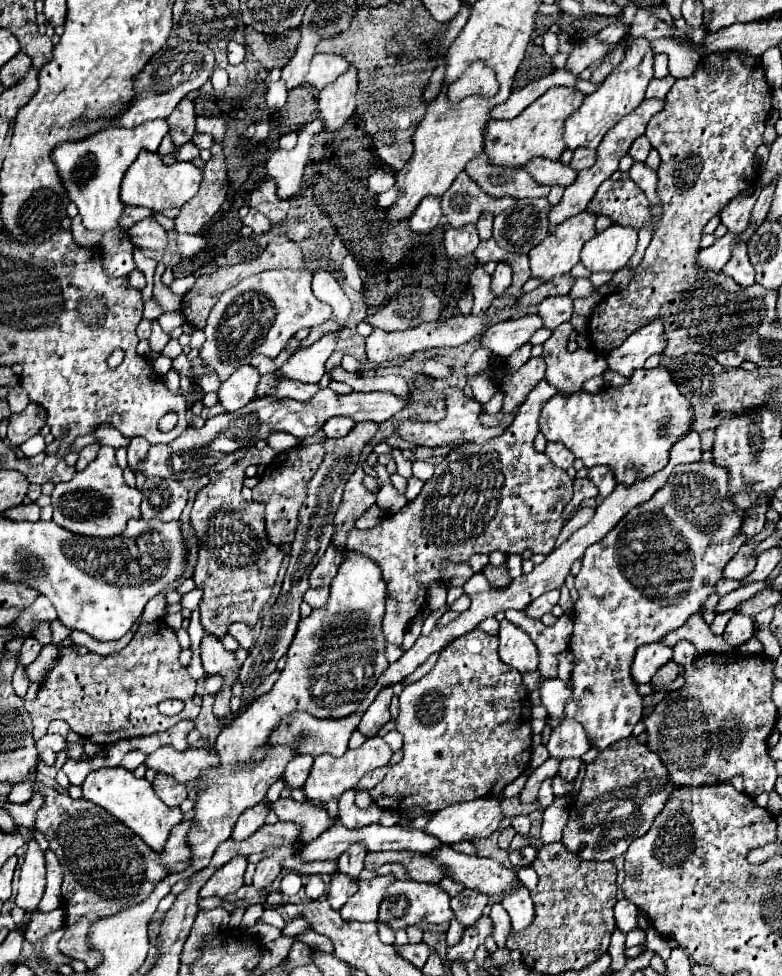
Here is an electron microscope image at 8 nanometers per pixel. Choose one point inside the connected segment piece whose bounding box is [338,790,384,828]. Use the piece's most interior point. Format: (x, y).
(349, 814)

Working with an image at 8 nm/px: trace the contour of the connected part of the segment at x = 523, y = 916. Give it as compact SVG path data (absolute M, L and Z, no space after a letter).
M520 884L518 892L514 894L506 894L504 900L502 900L502 906L506 908L506 912L510 914L512 918L512 930L514 932L520 932L524 930L526 926L530 926L530 922L534 920L534 902L532 902L532 896L528 892L528 888L524 888Z

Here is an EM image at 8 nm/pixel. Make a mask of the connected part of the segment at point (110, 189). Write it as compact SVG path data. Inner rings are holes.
M154 120L134 128L110 126L82 142L66 142L62 146L56 146L56 150L52 152L52 160L56 162L62 184L70 200L78 206L82 224L88 230L94 232L106 232L112 228L120 230L118 218L124 210L124 204L120 202L120 182L130 164L136 160L136 156L142 150L156 152L166 134L168 134L168 122Z

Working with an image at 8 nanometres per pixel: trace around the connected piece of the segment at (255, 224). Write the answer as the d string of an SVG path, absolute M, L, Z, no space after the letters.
M250 208L248 216L246 216L242 222L244 222L246 226L250 226L254 234L266 234L266 232L270 232L270 228L272 228L272 222L270 222L264 214L260 214L260 212L252 210L252 208Z

